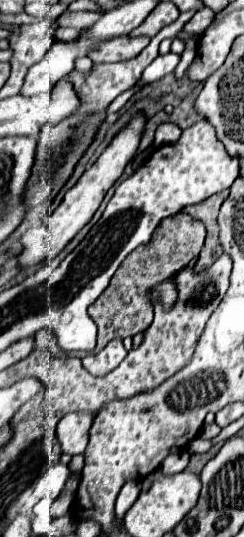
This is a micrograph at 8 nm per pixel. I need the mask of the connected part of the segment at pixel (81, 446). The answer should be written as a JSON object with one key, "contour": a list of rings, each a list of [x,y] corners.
{"contour":[[[73,412],[63,416],[63,420],[57,424],[57,440],[65,454],[75,456],[85,450],[91,422],[93,422],[91,412]]]}

